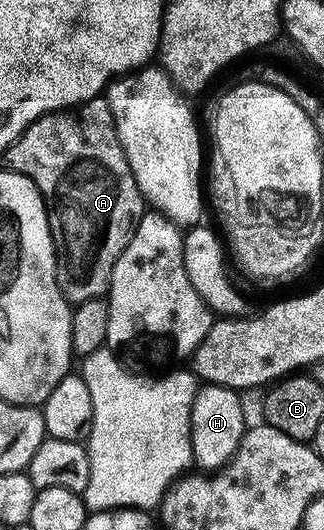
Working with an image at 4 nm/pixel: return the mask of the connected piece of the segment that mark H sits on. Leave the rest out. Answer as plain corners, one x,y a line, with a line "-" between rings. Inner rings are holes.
205,384
198,391
191,410
191,446
193,464
202,473
216,474
232,464
247,431
242,393
218,384

